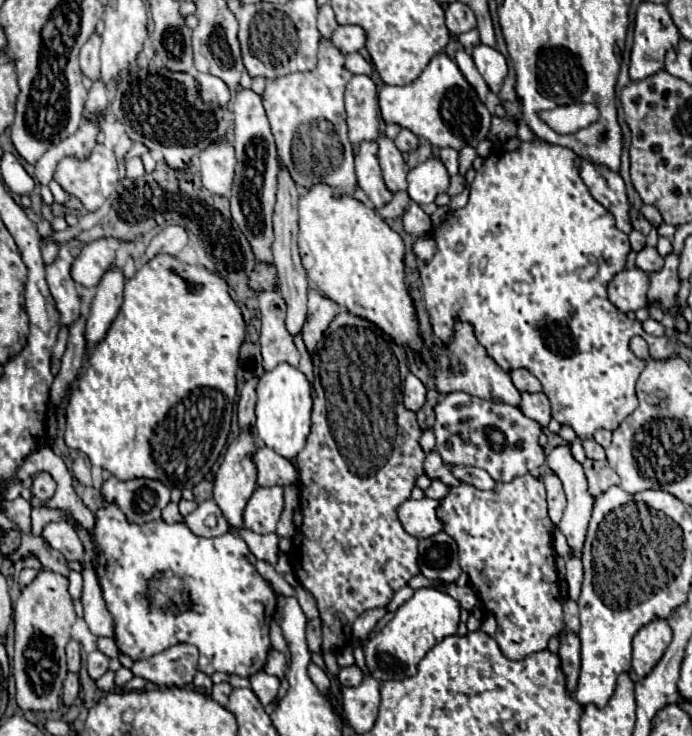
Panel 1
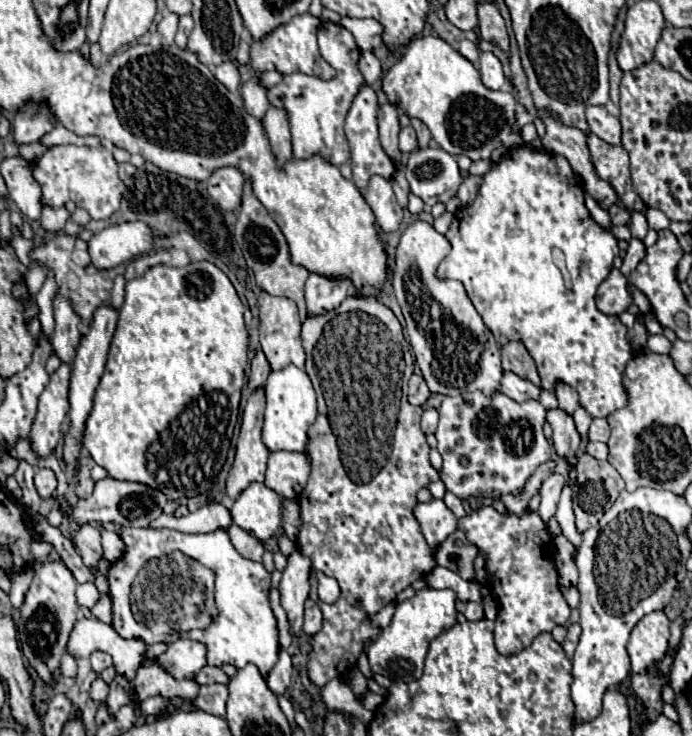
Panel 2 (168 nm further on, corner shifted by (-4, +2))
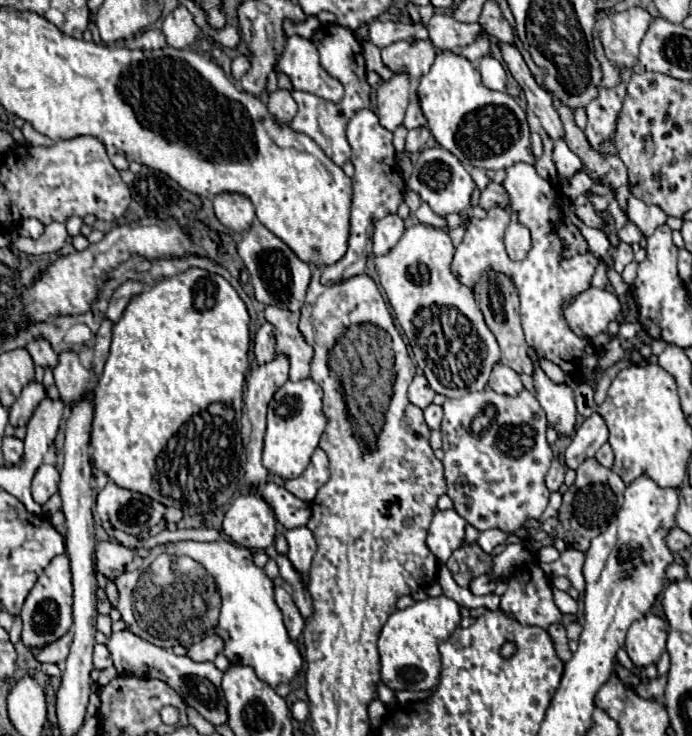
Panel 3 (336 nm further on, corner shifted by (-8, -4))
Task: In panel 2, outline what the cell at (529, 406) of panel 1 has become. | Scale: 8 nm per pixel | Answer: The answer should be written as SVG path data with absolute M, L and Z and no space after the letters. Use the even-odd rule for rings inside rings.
M505 372L503 374L503 382L501 382L501 392L509 398L513 398L515 402L527 402L527 400L539 400L541 388L519 378L517 374Z

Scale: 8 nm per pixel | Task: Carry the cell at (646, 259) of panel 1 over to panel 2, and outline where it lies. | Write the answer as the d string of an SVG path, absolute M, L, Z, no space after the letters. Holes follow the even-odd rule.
M631 238L629 240L629 248L627 248L627 256L623 258L623 266L621 266L621 272L625 276L629 276L629 272L635 270L635 266L645 258L645 244L637 238Z

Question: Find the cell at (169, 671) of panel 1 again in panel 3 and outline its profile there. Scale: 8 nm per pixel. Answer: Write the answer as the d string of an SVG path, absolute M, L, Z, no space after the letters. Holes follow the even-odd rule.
M209 632L201 642L193 644L193 646L189 648L187 656L191 656L195 662L205 662L205 660L213 662L215 656L217 656L219 652L223 652L223 646L225 646L225 644L223 644L223 638L217 636L215 632Z

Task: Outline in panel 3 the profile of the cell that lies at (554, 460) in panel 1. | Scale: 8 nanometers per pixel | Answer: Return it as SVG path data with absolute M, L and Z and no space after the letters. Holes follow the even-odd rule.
M529 348L529 358L535 368L531 376L535 382L535 396L541 402L549 424L555 426L559 436L571 436L577 424L577 408L575 408L573 390L567 384L555 384L545 376L545 372L539 366L537 352L533 348Z

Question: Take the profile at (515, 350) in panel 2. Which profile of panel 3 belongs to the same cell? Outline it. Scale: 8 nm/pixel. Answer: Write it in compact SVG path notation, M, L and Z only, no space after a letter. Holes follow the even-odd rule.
M489 268L479 278L477 286L473 288L473 294L485 316L489 330L493 332L493 336L497 338L497 344L501 348L501 364L507 364L515 372L531 374L531 360L527 360L527 342L523 338L523 330L521 330L521 322L519 322L519 296L517 296L517 288L515 288L513 280L507 274L495 272Z

